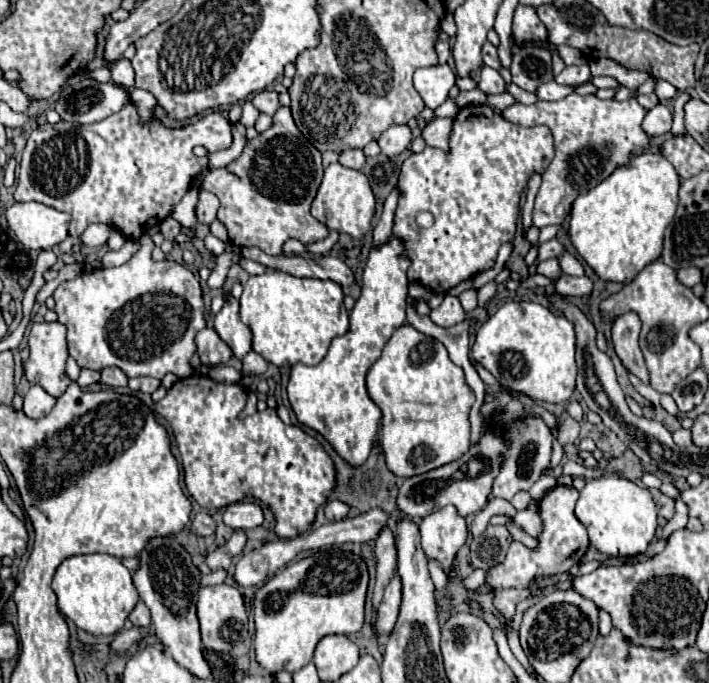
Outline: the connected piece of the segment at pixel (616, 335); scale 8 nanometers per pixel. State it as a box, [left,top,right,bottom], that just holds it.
[612,314,650,384]

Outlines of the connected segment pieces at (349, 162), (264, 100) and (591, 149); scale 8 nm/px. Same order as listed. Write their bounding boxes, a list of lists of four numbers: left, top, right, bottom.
[[338,150,366,170],[252,90,278,116],[504,94,650,228]]

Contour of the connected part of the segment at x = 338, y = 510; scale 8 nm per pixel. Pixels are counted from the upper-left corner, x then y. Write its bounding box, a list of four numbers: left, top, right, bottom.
[324,500,348,522]

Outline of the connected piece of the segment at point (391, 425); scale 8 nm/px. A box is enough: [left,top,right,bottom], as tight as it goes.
[366,324,474,478]

